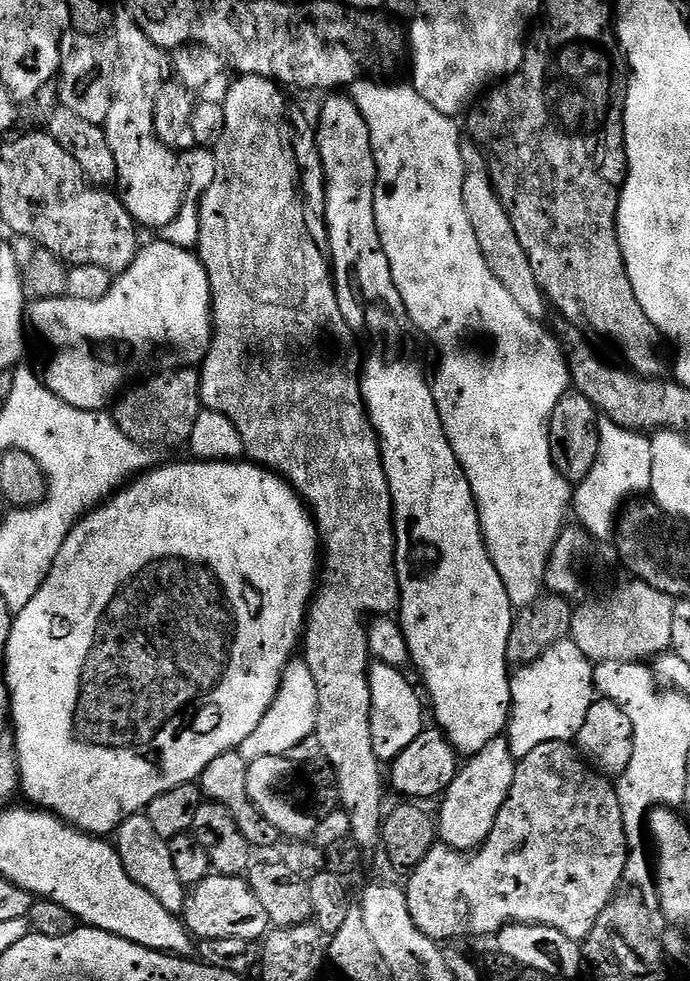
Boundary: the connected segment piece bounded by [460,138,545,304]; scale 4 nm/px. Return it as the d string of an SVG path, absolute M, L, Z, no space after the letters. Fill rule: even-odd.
M471 138L461 139L460 153L464 167L464 186L462 194L466 202L466 214L470 214L470 224L482 246L482 254L494 270L494 274L506 290L510 290L514 300L523 304L538 302L545 297L543 290L538 286L538 278L534 278L534 270L530 266L530 258L526 250L522 250L522 242L518 242L518 234L514 232L514 222L500 200L496 186L492 183L492 175L488 173L488 162L484 159L484 152L479 144Z

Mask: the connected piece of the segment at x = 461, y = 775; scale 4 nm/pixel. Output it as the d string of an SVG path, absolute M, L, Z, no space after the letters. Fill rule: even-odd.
M505 737L492 739L480 752L471 757L457 771L455 780L443 793L438 812L439 843L449 844L451 848L465 854L479 849L486 842L490 830L494 830L494 822L498 818L498 810L502 810L513 785L517 761L509 749Z

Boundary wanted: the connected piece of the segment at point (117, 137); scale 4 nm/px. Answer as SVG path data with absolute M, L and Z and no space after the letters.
M121 10L113 15L110 20L110 28L116 31L116 44L114 43L114 82L112 83L112 101L110 102L110 114L106 114L106 122L103 130L106 134L106 142L110 142L110 151L114 154L114 166L116 167L116 184L120 201L126 206L137 225L162 230L167 224L178 216L178 210L182 210L184 195L188 189L188 175L184 173L184 165L179 155L175 156L169 145L163 144L154 130L154 102L158 102L158 90L162 90L166 79L166 69L170 60L165 49L158 47L132 17L132 13Z

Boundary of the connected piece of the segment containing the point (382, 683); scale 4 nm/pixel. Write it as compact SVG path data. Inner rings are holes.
M376 662L369 667L368 681L370 682L370 738L374 742L374 754L382 762L391 762L394 758L398 758L398 754L402 754L402 750L406 750L406 746L410 746L410 742L414 742L414 738L418 738L418 734L423 732L426 727L424 721L424 712L426 716L426 708L420 705L421 693L412 689L410 681L404 677L405 673L399 668Z

